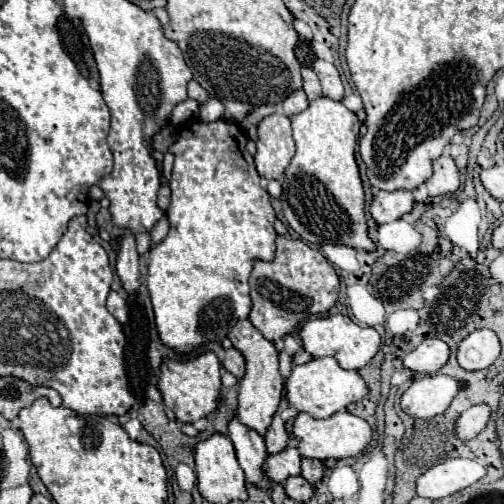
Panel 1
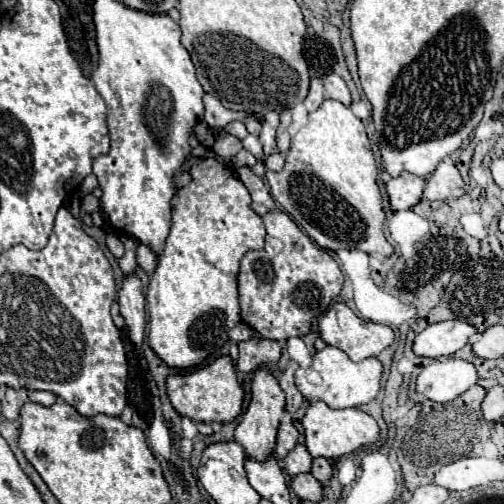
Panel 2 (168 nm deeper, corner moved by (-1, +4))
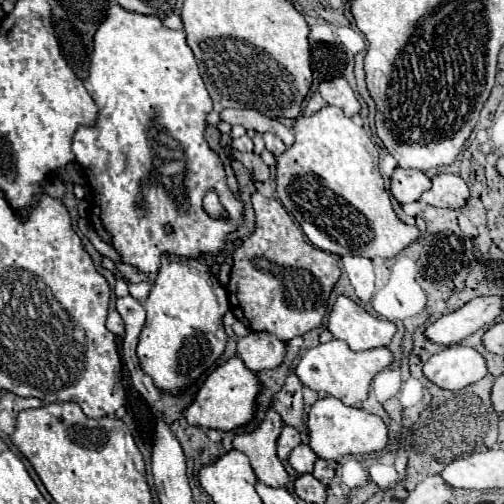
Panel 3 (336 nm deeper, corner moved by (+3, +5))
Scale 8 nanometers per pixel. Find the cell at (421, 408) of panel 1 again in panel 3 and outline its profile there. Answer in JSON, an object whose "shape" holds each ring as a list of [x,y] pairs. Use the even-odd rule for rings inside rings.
{"shape":[[[455,345],[433,355],[423,365],[423,375],[439,389],[455,391],[479,381],[487,373],[485,359],[471,347]]]}

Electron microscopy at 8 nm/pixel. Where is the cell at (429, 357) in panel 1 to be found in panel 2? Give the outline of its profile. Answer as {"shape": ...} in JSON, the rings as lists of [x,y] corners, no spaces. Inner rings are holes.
{"shape":[[[445,320],[427,326],[417,334],[413,350],[425,358],[447,358],[461,350],[477,328],[467,320]]]}

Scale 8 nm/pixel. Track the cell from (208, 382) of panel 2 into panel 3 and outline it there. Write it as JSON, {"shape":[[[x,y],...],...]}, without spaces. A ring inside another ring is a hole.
{"shape":[[[231,357],[223,365],[219,365],[195,393],[193,403],[183,409],[183,417],[191,425],[199,425],[205,429],[219,429],[219,431],[233,431],[253,419],[255,397],[259,393],[259,381],[253,371],[249,371],[239,357]]]}

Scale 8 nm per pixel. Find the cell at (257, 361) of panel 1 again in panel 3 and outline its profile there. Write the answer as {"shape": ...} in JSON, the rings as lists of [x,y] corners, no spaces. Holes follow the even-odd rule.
{"shape":[[[271,405],[267,407],[265,419],[255,431],[235,435],[233,439],[233,447],[249,457],[257,479],[271,487],[285,487],[287,483],[287,471],[275,453],[275,441],[281,429],[281,415]]]}

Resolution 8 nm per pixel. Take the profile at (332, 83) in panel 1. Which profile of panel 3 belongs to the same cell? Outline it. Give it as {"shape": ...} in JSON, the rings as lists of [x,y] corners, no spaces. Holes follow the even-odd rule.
{"shape":[[[337,77],[337,79],[331,79],[331,81],[323,81],[319,85],[319,93],[329,105],[339,107],[349,117],[357,115],[359,109],[361,109],[353,89],[349,87],[349,83],[343,77]]]}

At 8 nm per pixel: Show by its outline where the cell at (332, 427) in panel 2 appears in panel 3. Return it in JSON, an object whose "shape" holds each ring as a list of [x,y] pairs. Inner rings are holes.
{"shape":[[[335,397],[317,399],[311,405],[307,427],[309,427],[309,447],[321,459],[339,459],[343,455],[373,453],[381,451],[387,445],[387,425],[381,421],[381,417],[365,413],[357,407],[347,407]]]}

